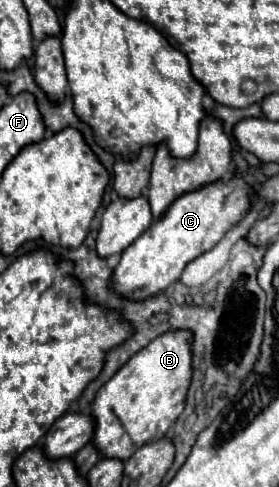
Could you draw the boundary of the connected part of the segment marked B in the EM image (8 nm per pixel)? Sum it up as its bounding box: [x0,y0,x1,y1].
[93,332,193,460]

